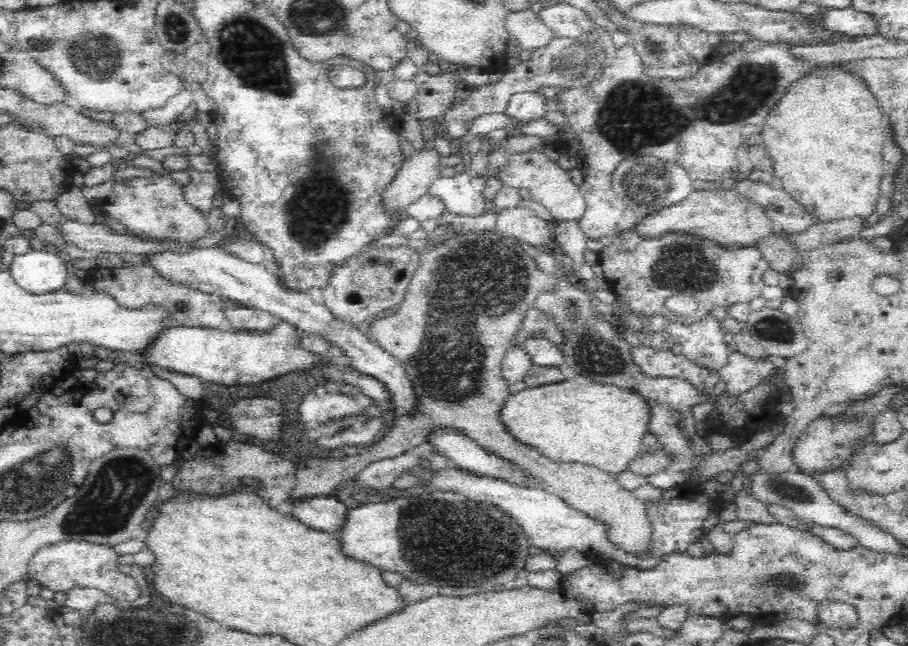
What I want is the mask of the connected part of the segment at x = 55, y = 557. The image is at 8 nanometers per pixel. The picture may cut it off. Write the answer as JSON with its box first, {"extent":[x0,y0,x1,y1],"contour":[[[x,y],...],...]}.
{"extent":[30,540,140,605],"contour":[[[87,540],[62,541],[41,548],[30,562],[30,573],[44,589],[66,593],[75,587],[87,587],[106,598],[129,605],[140,598],[140,586],[132,575],[121,573],[116,564],[122,555],[112,544],[96,544]]]}

